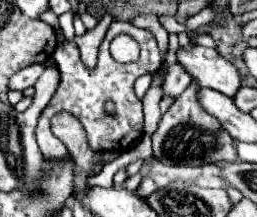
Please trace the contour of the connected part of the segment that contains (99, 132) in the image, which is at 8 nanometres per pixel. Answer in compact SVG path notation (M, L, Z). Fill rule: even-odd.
M113 20L113 24L109 26L109 30L99 46L99 62L93 70L89 70L81 64L79 50L71 42L63 42L61 46L57 46L57 50L53 52L53 58L61 72L61 84L59 84L55 96L51 98L51 104L47 104L47 108L39 116L37 144L43 152L43 156L47 160L57 160L57 162L71 160L71 154L63 148L63 144L59 140L53 140L53 134L51 134L51 118L57 112L69 112L83 124L83 128L87 130L89 148L93 152L125 152L127 148L131 148L141 138L141 130L143 130L143 106L141 106L141 100L133 92L133 82L143 74L159 72L161 62L163 62L163 56L157 48L153 34L133 26L129 22ZM117 34L129 34L141 46L141 56L135 64L119 64L109 54L109 44ZM107 100L115 102L115 116L105 114L103 106Z

